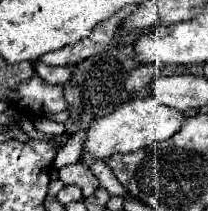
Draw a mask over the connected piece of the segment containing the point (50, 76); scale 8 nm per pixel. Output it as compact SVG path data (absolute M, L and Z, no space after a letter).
M40 60L34 62L34 66L36 66L36 72L40 74L40 78L46 80L48 84L64 84L70 78L70 74L72 74L70 66L56 66L54 68L54 66L42 64Z

